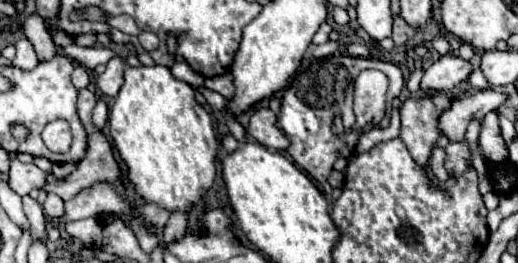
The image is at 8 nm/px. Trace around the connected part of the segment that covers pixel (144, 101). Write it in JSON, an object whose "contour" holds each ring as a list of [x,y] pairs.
{"contour":[[[166,65],[126,67],[124,85],[110,109],[110,135],[128,165],[128,179],[136,185],[136,193],[170,211],[188,211],[212,187],[216,177],[218,141],[210,115],[198,105],[194,95],[194,87],[176,79]]]}

